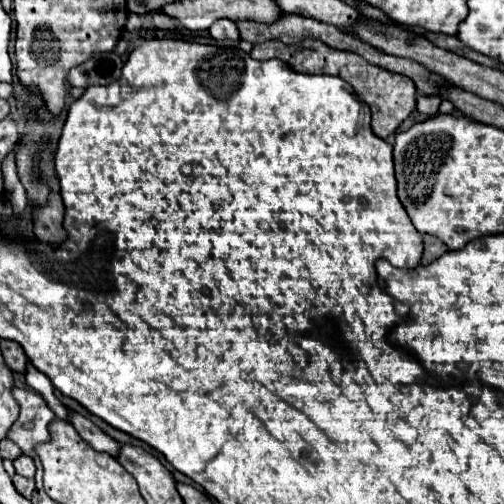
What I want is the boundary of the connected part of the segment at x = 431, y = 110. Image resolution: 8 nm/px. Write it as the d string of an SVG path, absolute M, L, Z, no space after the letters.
M417 95L417 111L419 111L421 115L427 115L427 117L437 115L439 103L441 103L441 97L425 97L425 95Z

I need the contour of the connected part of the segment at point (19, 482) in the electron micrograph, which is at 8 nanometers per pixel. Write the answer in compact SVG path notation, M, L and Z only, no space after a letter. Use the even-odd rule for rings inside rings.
M15 475L15 477L13 477L13 485L15 485L15 489L17 489L25 499L29 499L31 493L33 493L33 489L35 489L35 481L33 481L33 479L27 479L27 477L21 477L21 475Z

